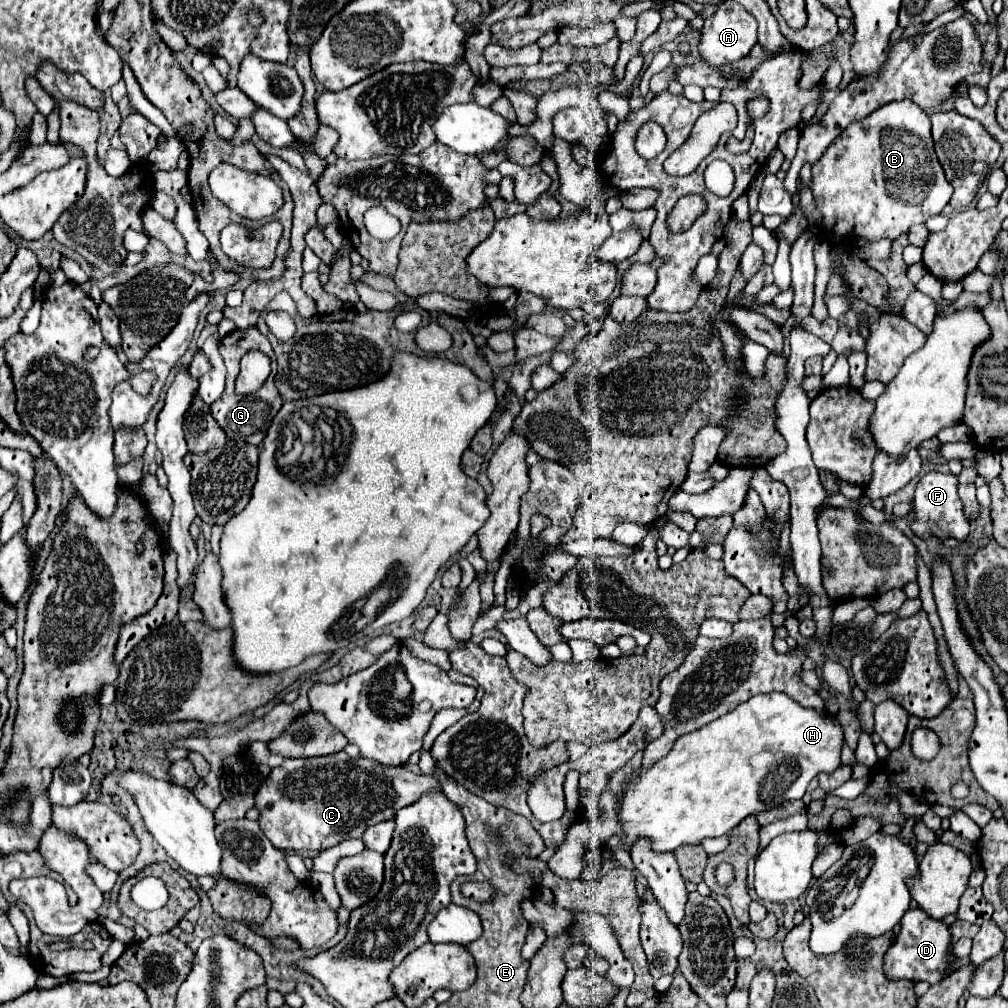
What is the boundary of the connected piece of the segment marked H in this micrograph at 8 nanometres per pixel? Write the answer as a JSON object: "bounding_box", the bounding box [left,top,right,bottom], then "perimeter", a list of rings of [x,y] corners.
{"bounding_box":[620,693,844,851],"perimeter":[[[784,693],[754,695],[734,711],[714,719],[708,727],[696,729],[676,739],[670,753],[656,761],[648,771],[636,771],[624,789],[620,819],[626,833],[624,847],[630,851],[638,837],[648,837],[654,851],[674,851],[680,845],[696,845],[704,837],[722,837],[744,817],[758,815],[784,801],[802,799],[808,783],[822,771],[840,767],[844,727],[828,713],[806,709]]]}

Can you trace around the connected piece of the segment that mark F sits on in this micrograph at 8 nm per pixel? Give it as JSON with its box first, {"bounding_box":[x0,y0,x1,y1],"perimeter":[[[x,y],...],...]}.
{"bounding_box":[912,471,968,541],"perimeter":[[[930,471],[926,473],[918,485],[916,485],[916,493],[914,493],[914,507],[916,507],[916,521],[912,525],[914,533],[920,537],[930,537],[936,535],[940,539],[948,539],[948,537],[956,537],[960,541],[964,541],[968,537],[968,519],[964,517],[962,511],[962,501],[958,497],[958,477],[952,473],[940,473],[940,471]]]}

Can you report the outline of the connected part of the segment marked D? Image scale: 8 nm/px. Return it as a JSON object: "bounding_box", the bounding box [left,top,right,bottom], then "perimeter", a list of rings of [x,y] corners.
{"bounding_box":[884,909,954,985],"perimeter":[[[908,909],[900,921],[902,929],[884,957],[884,971],[890,979],[910,979],[910,981],[928,981],[930,985],[938,983],[944,977],[948,963],[954,959],[950,949],[950,931],[948,925],[928,917],[922,909]]]}

